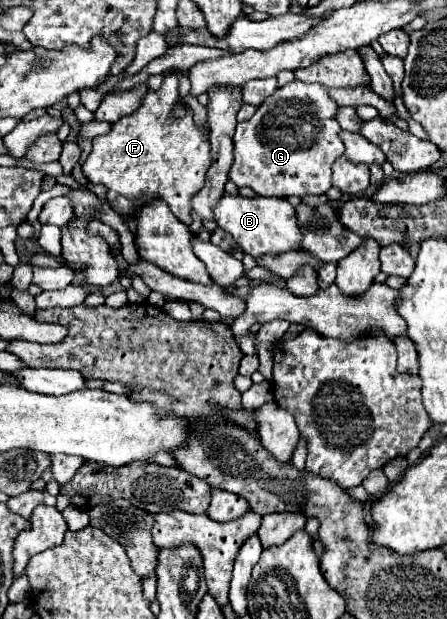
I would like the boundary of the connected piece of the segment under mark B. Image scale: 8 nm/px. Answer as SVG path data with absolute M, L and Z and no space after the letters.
M224 193L222 199L212 207L214 221L220 229L230 233L236 243L242 247L244 253L258 257L258 255L278 255L284 251L296 251L298 241L302 237L302 229L296 225L294 207L288 199L280 197L242 197L242 195L228 195Z

